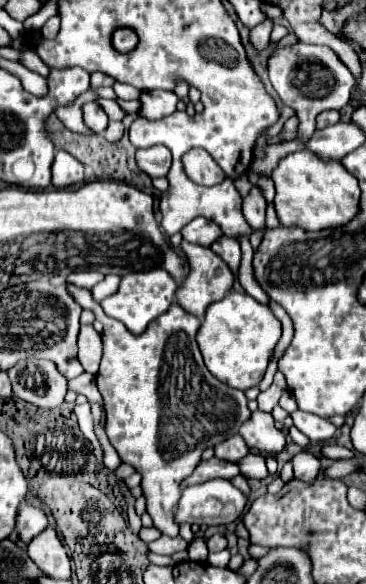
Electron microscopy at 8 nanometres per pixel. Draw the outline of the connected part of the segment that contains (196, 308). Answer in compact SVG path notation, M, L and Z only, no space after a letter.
M183 241L181 249L183 249L183 253L187 255L187 261L189 261L189 273L177 289L177 305L181 305L187 313L193 313L197 319L203 319L207 305L223 299L231 291L233 281L235 281L235 273L225 265L225 261L221 261L207 247Z

